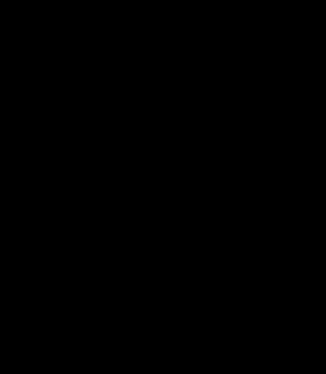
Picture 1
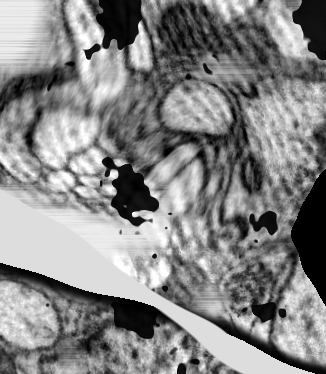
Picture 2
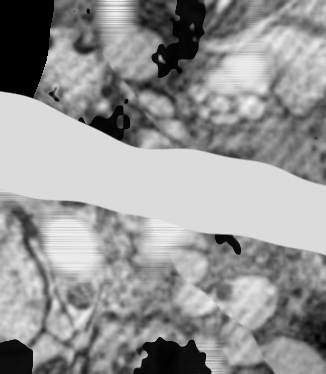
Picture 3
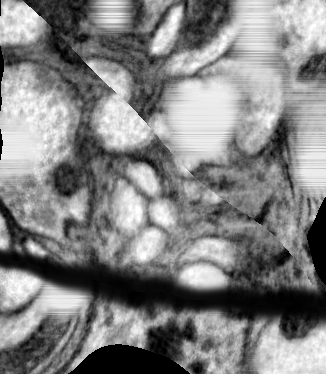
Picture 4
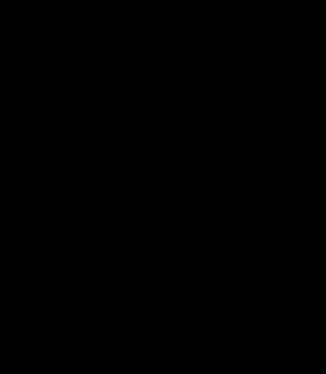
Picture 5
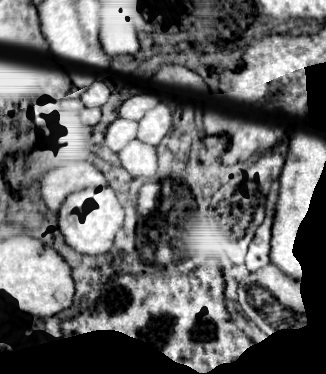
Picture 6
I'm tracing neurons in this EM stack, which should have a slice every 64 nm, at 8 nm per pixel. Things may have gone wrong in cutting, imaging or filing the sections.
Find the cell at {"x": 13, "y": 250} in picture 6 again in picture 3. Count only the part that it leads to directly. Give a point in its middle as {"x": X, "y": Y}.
{"x": 242, "y": 303}

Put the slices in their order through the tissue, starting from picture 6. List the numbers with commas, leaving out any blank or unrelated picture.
6, 2, 4, 3

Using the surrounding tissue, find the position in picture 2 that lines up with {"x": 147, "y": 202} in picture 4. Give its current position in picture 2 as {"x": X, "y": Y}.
{"x": 168, "y": 187}

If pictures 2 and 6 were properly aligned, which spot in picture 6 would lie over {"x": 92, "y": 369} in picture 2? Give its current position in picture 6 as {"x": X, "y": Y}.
{"x": 115, "y": 319}

